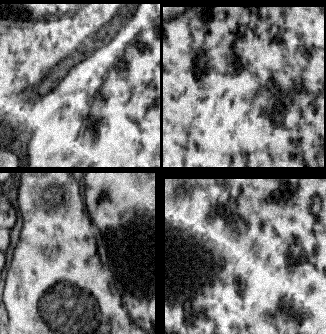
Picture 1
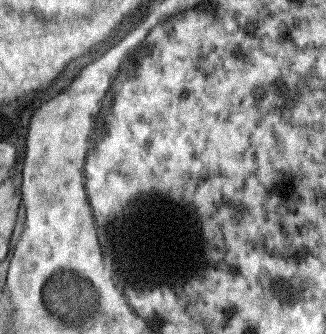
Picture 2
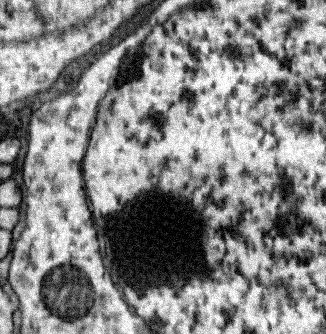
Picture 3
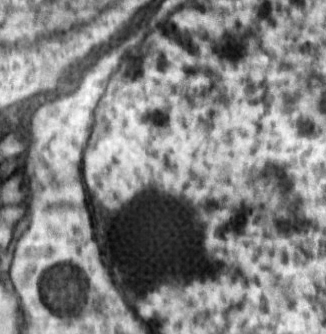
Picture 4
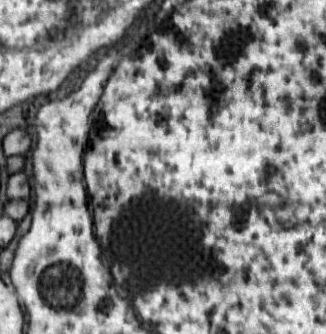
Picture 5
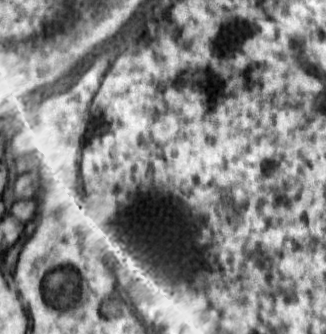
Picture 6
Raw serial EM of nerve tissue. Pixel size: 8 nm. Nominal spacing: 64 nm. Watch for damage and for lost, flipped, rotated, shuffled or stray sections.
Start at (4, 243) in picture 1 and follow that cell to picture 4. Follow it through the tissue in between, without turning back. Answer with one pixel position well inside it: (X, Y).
(11, 214)

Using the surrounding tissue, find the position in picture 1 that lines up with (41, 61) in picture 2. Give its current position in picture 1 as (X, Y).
(31, 61)

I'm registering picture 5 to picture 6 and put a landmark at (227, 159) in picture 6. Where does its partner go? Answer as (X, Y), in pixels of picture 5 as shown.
(230, 163)

